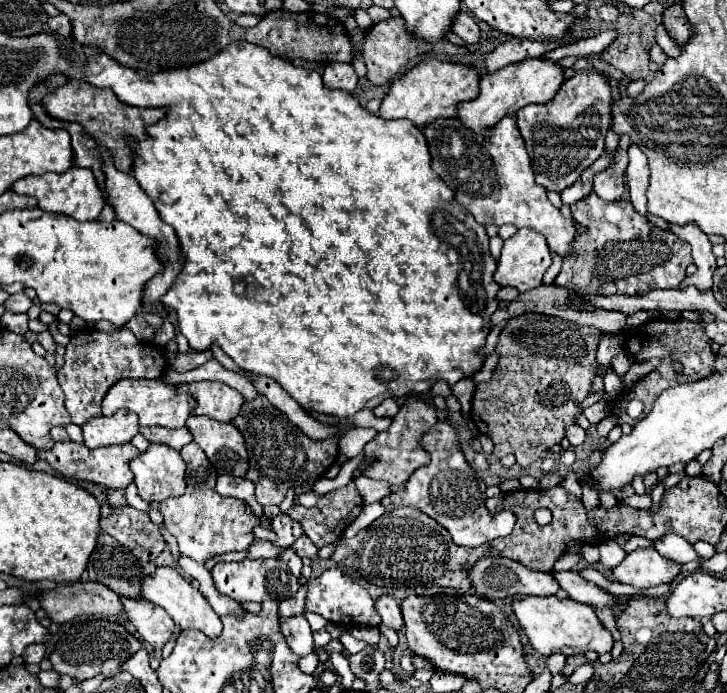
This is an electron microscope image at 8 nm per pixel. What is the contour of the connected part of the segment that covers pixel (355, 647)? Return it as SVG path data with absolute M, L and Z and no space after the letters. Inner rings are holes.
M345 631L345 633L341 635L341 643L345 645L345 649L347 649L349 653L357 653L357 651L361 651L361 649L367 649L367 647L369 647L365 641L359 641L359 639L351 637L351 633L349 633L349 631Z

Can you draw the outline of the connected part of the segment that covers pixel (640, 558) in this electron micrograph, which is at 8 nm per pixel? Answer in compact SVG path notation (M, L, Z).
M637 549L629 553L613 571L613 579L637 589L671 583L681 571L679 563L661 557L655 549Z

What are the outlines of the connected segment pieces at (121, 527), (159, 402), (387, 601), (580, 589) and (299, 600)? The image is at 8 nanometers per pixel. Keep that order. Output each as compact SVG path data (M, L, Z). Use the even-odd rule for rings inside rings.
M129 505L117 507L109 517L101 519L101 529L125 545L139 561L155 561L165 547L163 535L149 515Z
M123 379L111 385L103 397L103 415L111 415L117 409L129 409L139 415L141 425L161 425L161 427L183 427L187 417L193 413L197 401L189 393L179 393L177 385L165 383L159 379Z
M385 595L381 599L375 601L375 609L377 613L381 615L383 619L383 625L393 629L395 633L399 633L403 629L403 615L401 615L401 609L399 605L395 603L395 599L391 595Z
M575 571L555 573L555 579L561 585L561 589L565 589L569 593L571 599L575 599L575 601L579 601L583 605L589 605L589 607L613 609L613 607L617 607L617 605L621 605L621 603L625 603L629 599L627 595L615 597L615 595L607 593L605 589L597 587L595 583L579 577Z
M301 587L299 593L295 593L295 597L283 601L283 603L279 605L279 619L287 619L287 617L301 615L303 609L305 609L305 605L303 605L303 603L305 603L305 593L307 593L307 589Z

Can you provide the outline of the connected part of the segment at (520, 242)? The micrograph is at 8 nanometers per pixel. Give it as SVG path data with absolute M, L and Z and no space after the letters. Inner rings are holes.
M519 229L503 243L495 281L501 287L515 287L521 293L541 285L545 271L551 265L547 239L533 229Z

